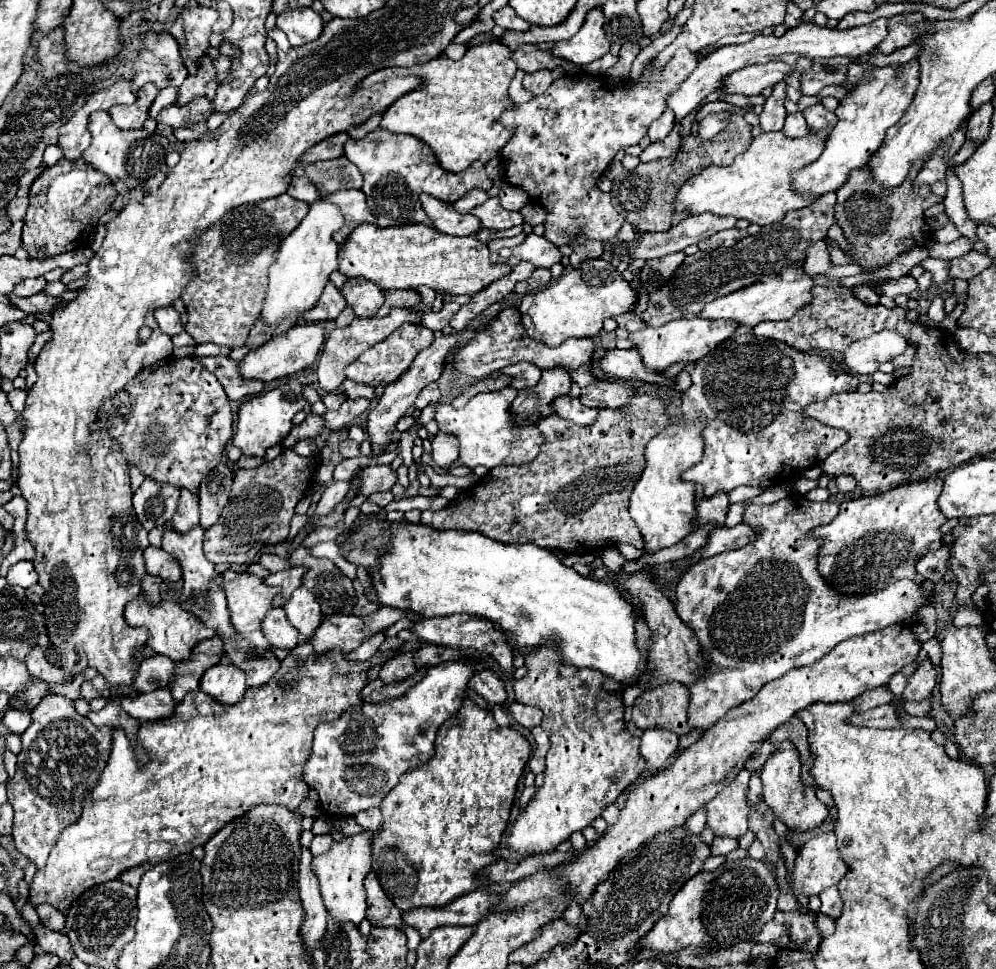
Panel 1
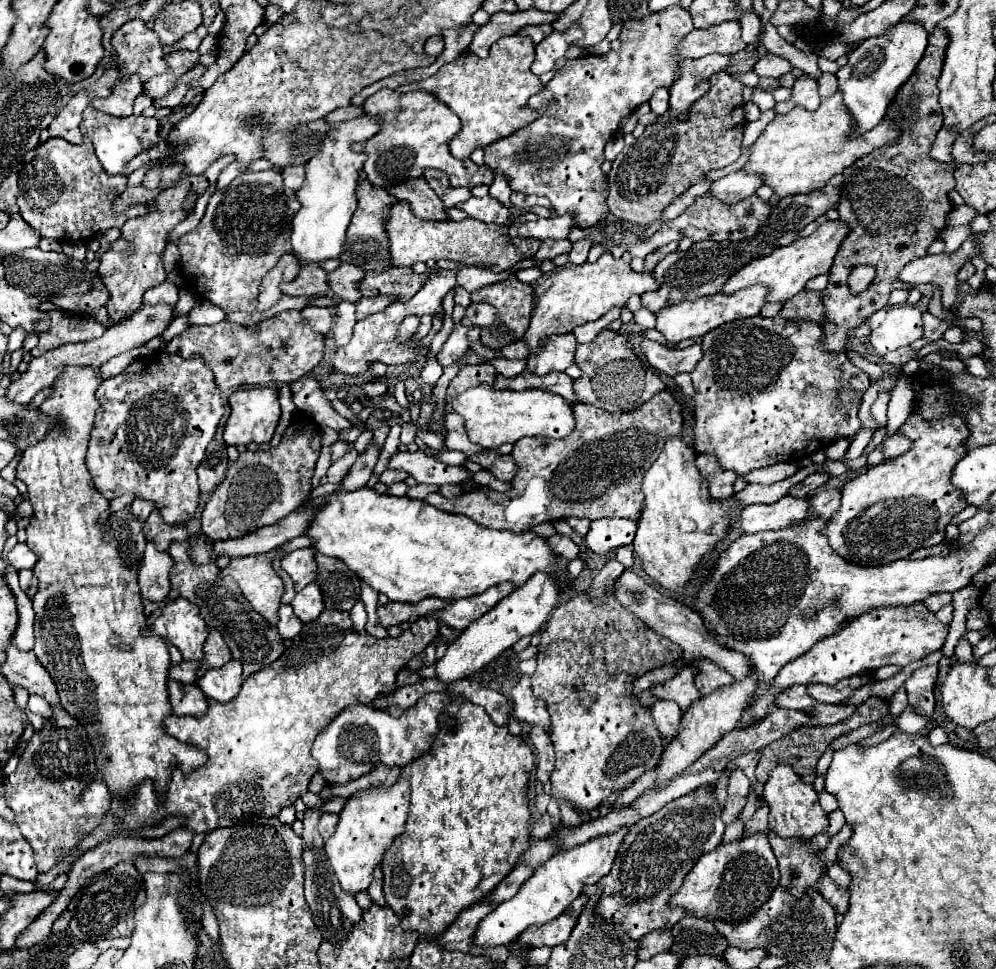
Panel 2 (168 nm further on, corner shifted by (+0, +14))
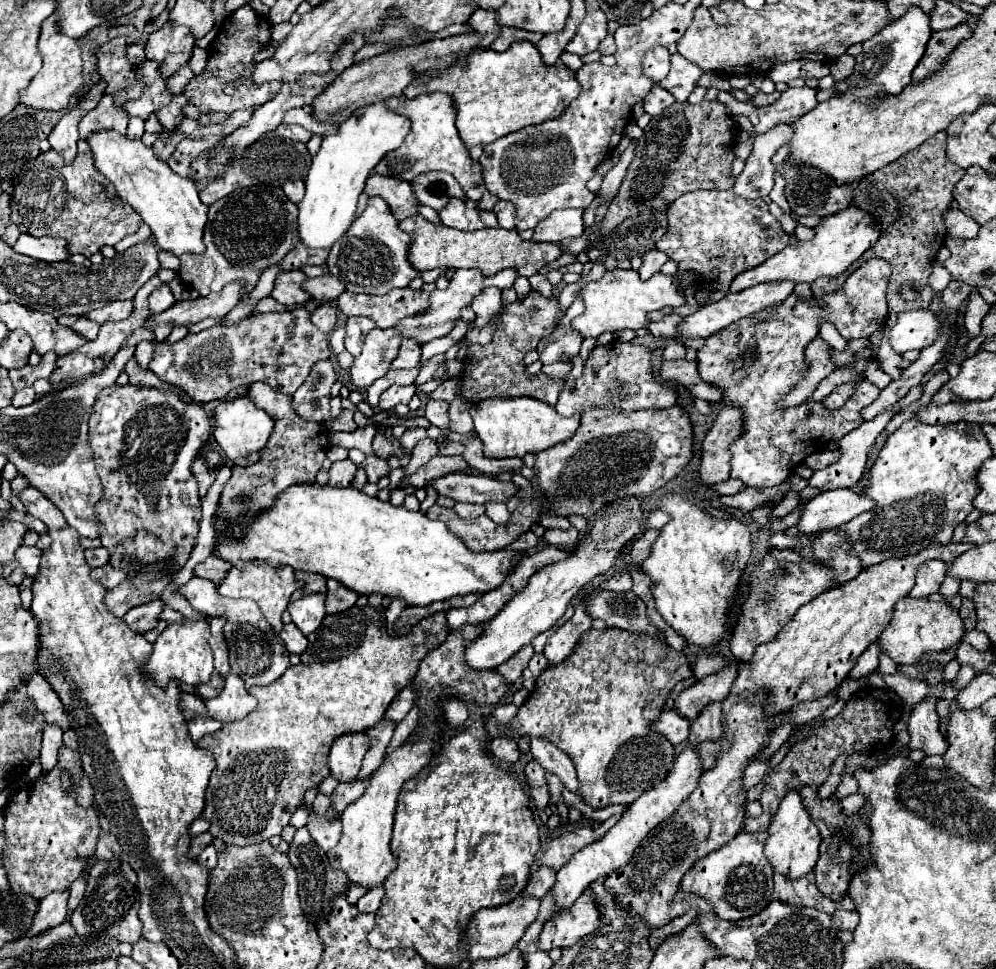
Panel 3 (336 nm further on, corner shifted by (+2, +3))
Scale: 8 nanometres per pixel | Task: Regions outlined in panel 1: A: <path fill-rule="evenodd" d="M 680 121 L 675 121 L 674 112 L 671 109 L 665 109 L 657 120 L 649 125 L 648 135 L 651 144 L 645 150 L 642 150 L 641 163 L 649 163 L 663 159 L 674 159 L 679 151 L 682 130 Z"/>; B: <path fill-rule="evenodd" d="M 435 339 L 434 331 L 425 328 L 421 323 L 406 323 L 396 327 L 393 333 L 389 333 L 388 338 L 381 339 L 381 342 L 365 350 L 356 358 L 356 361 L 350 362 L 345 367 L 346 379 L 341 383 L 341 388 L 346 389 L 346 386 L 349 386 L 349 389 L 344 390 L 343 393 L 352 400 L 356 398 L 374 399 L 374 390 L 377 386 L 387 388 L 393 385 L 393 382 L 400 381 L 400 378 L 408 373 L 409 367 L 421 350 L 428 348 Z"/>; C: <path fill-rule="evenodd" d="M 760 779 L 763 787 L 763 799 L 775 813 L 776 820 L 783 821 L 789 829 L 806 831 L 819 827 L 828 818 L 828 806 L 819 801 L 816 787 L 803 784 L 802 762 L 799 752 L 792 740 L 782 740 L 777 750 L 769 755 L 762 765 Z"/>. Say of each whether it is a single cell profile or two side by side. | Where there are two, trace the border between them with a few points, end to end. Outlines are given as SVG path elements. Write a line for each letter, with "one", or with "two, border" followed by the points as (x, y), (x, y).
A: two, border (676, 121), (671, 131), (662, 140), (651, 143)
B: two, border (346, 378), (359, 383), (367, 383), (374, 389)
C: one

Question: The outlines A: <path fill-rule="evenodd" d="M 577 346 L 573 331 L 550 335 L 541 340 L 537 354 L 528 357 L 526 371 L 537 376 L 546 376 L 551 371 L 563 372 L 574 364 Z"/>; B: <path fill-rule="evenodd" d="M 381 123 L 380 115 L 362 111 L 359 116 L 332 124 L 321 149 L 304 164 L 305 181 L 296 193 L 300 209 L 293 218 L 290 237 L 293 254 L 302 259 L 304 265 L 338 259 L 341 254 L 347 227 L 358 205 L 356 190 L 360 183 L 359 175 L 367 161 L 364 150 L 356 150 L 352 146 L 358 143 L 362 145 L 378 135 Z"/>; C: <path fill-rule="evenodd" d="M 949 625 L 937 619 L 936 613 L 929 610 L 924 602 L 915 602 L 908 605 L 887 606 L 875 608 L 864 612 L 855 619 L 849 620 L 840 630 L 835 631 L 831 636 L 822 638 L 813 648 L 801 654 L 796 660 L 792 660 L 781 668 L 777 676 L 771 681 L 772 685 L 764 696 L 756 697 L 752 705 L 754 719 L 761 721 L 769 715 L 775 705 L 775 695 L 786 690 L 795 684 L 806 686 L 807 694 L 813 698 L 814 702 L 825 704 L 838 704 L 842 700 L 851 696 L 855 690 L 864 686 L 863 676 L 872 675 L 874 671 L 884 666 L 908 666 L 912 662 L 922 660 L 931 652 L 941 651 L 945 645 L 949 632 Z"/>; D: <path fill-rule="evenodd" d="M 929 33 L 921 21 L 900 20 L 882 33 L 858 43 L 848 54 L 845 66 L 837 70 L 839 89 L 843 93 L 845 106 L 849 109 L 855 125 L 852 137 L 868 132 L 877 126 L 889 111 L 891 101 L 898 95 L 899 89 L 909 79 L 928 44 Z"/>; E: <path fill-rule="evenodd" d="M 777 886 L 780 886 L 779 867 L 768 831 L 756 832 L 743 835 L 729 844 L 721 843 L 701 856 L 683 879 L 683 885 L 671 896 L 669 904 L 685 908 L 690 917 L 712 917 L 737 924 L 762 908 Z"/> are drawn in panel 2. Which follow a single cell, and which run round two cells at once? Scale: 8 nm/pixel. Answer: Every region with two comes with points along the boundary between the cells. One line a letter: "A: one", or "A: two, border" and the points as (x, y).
A: one
B: one
C: two, border (862, 676), (850, 675), (832, 684), (809, 683), (806, 686)
D: one
E: one

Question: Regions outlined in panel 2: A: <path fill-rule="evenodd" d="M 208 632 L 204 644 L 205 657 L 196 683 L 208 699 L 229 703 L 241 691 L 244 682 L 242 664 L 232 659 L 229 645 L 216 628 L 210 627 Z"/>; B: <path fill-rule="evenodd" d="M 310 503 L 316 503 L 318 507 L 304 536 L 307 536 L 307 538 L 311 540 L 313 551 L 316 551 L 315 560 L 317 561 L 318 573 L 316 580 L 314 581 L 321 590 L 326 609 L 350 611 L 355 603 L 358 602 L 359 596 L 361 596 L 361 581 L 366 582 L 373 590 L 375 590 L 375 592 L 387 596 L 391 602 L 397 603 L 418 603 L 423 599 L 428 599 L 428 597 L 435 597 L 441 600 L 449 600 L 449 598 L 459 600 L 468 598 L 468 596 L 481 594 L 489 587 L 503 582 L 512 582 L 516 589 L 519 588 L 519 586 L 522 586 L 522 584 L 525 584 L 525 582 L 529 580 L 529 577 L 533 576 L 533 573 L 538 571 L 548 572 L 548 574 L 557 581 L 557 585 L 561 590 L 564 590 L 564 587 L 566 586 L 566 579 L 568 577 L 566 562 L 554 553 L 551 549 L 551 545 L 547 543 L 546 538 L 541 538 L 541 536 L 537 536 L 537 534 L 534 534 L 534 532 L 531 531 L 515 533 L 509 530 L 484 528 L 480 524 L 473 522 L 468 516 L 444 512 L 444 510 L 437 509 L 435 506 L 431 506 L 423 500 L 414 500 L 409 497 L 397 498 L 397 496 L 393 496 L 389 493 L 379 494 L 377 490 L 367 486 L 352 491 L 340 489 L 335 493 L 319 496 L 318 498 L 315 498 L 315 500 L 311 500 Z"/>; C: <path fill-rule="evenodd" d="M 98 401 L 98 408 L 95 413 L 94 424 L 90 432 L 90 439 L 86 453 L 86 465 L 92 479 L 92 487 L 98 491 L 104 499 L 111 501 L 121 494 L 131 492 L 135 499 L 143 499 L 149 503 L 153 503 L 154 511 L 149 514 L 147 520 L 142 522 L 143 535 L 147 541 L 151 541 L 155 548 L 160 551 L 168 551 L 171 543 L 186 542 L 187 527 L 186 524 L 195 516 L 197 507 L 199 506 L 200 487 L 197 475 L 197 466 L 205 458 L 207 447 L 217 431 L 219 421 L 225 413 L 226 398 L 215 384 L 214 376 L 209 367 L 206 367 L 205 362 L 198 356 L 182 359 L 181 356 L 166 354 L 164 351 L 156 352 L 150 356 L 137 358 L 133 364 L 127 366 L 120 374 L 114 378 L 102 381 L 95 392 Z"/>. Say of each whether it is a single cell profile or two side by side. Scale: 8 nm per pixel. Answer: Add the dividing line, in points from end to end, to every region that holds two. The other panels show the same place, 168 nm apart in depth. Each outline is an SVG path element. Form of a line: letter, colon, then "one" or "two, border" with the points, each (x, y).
A: two, border (231, 659), (220, 667), (208, 669), (199, 676)
B: two, border (316, 553), (320, 552), (339, 559), (360, 581)
C: two, border (154, 511), (170, 525), (185, 526)

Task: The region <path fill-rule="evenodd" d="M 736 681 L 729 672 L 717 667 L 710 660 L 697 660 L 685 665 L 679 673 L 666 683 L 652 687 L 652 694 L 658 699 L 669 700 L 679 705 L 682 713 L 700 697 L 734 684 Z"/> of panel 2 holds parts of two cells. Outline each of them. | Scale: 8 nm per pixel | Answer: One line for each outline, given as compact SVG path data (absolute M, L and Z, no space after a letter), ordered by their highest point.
M697 660L690 663L691 666L699 669L696 676L697 691L700 692L700 697L707 697L713 692L734 684L736 681L729 672L725 672L717 667L717 664L710 660Z
M685 665L679 673L666 683L652 687L652 694L658 699L669 700L679 705L682 713L686 712L693 702L700 698L696 687L696 676L699 669Z

